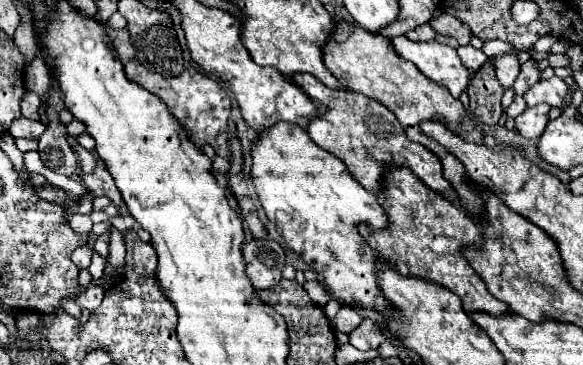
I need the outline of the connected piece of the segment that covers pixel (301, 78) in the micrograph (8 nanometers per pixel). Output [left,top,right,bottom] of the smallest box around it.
[290,73,454,199]

